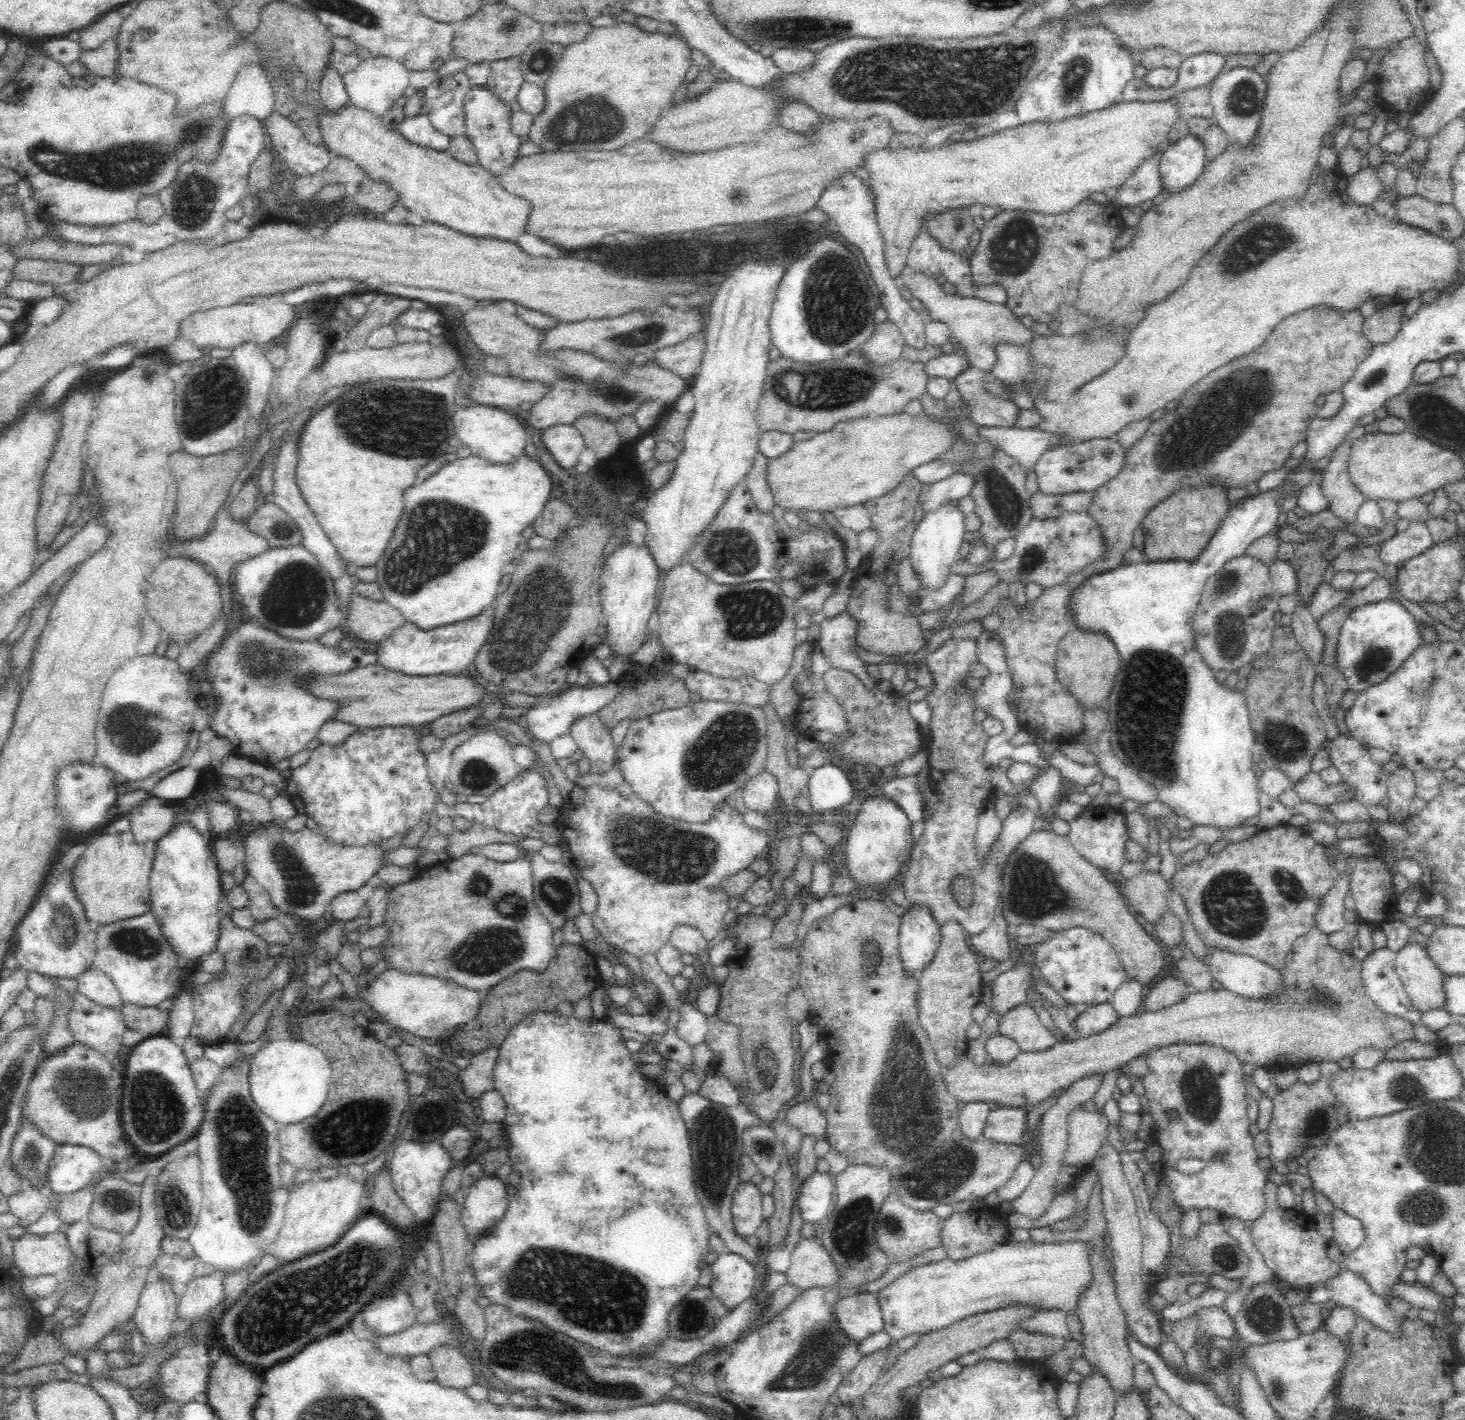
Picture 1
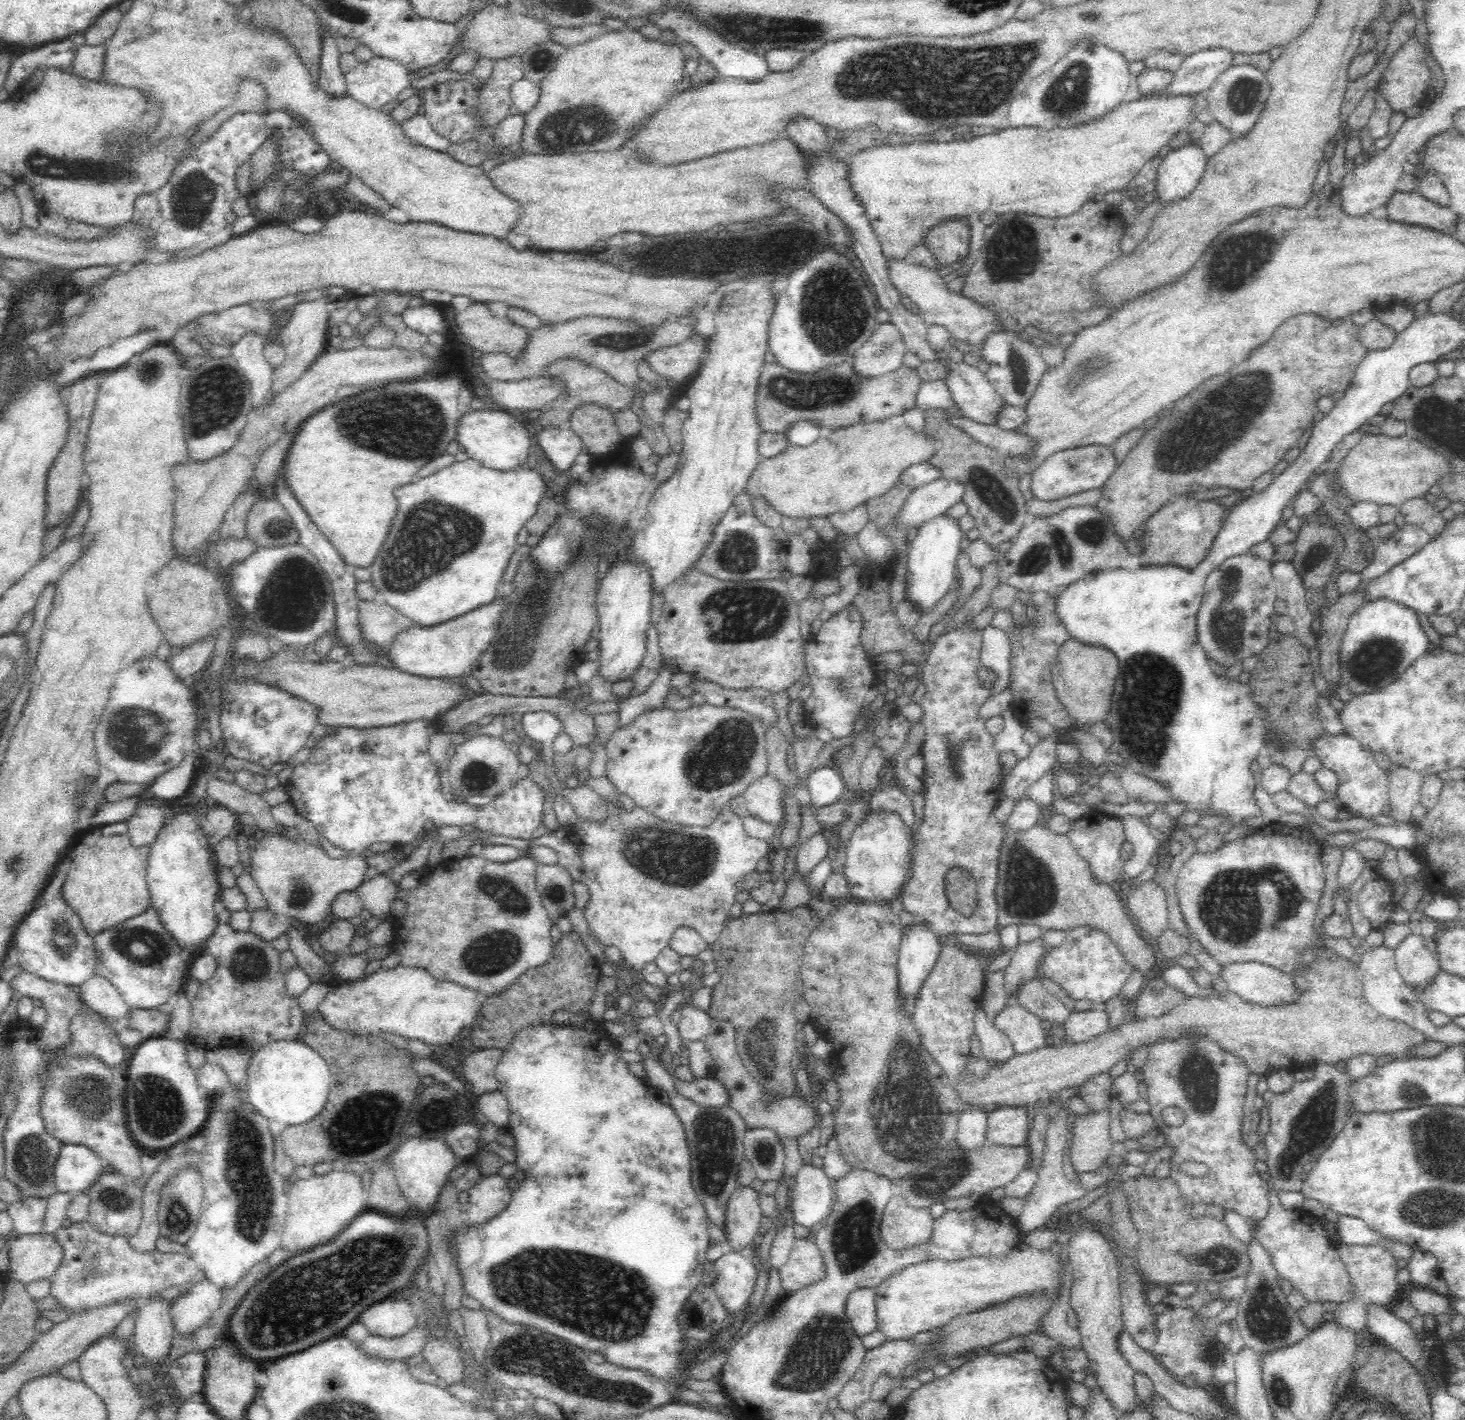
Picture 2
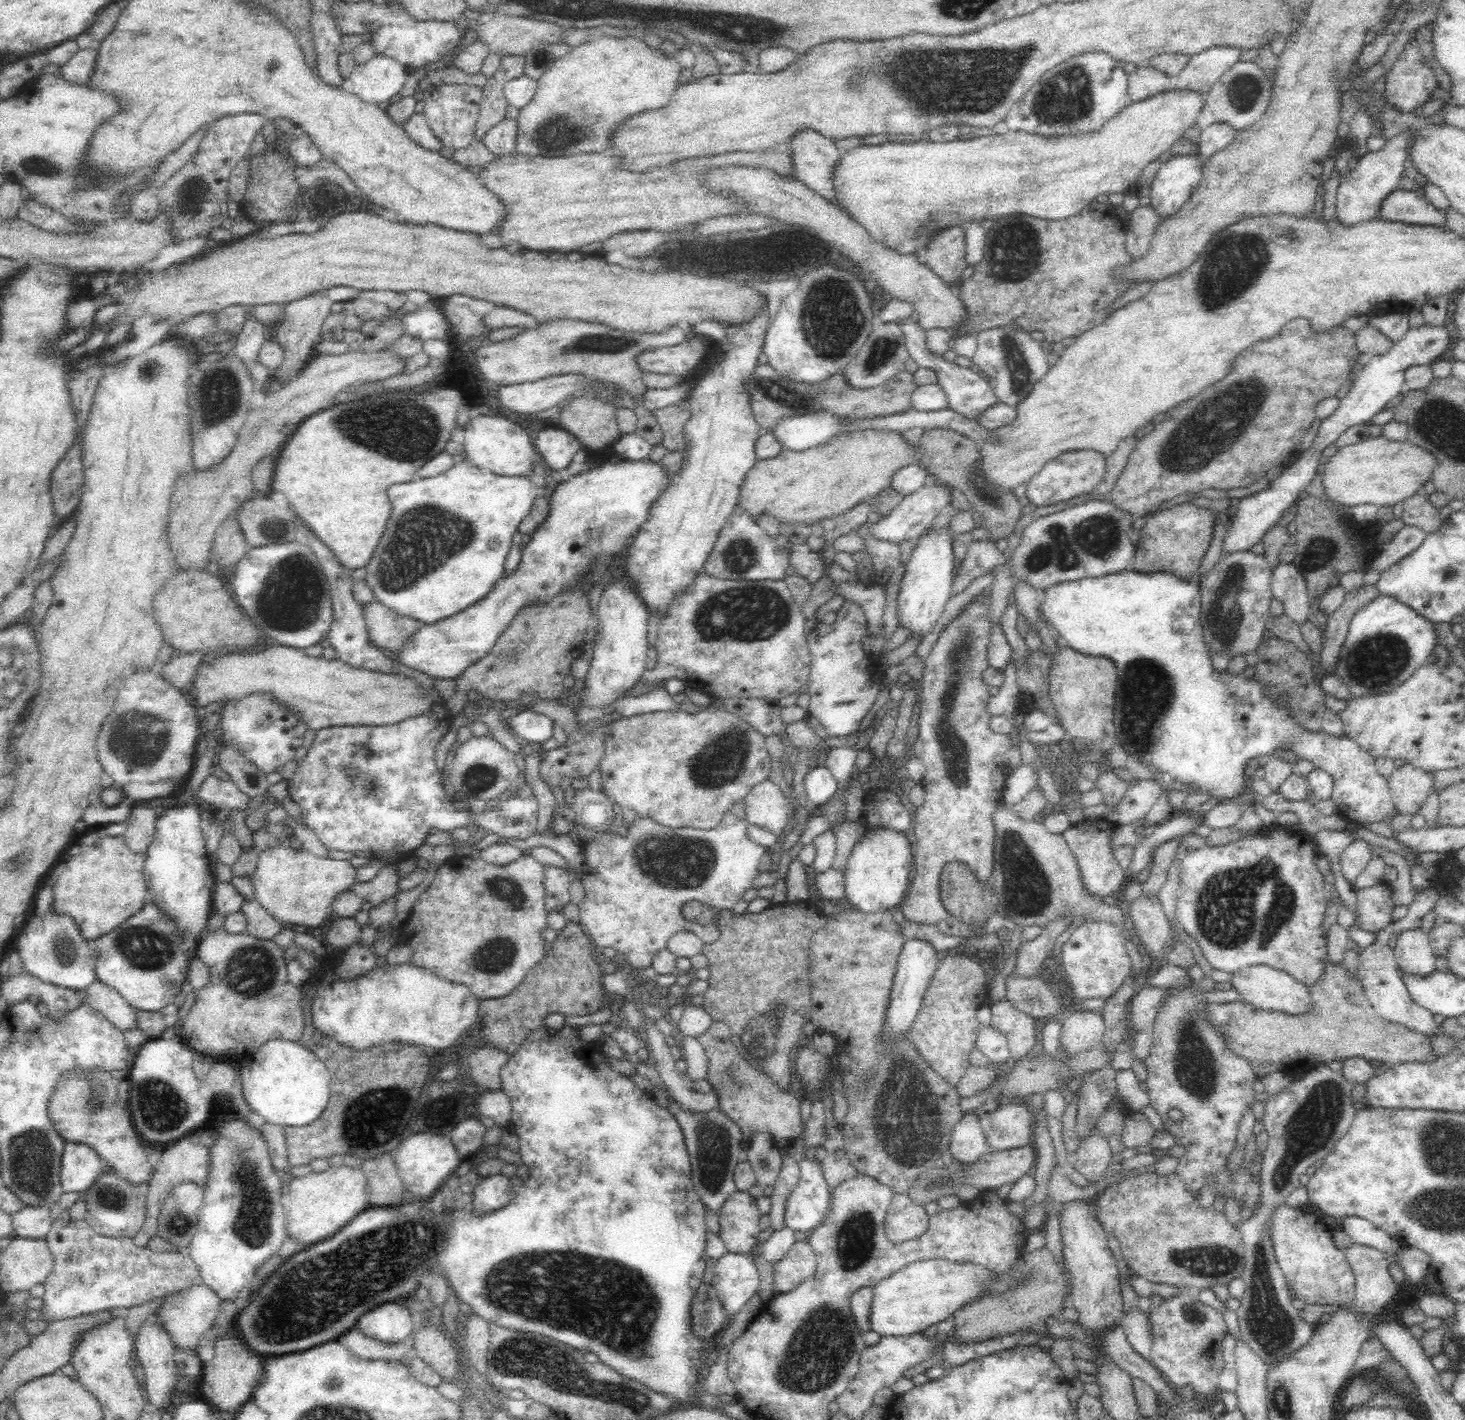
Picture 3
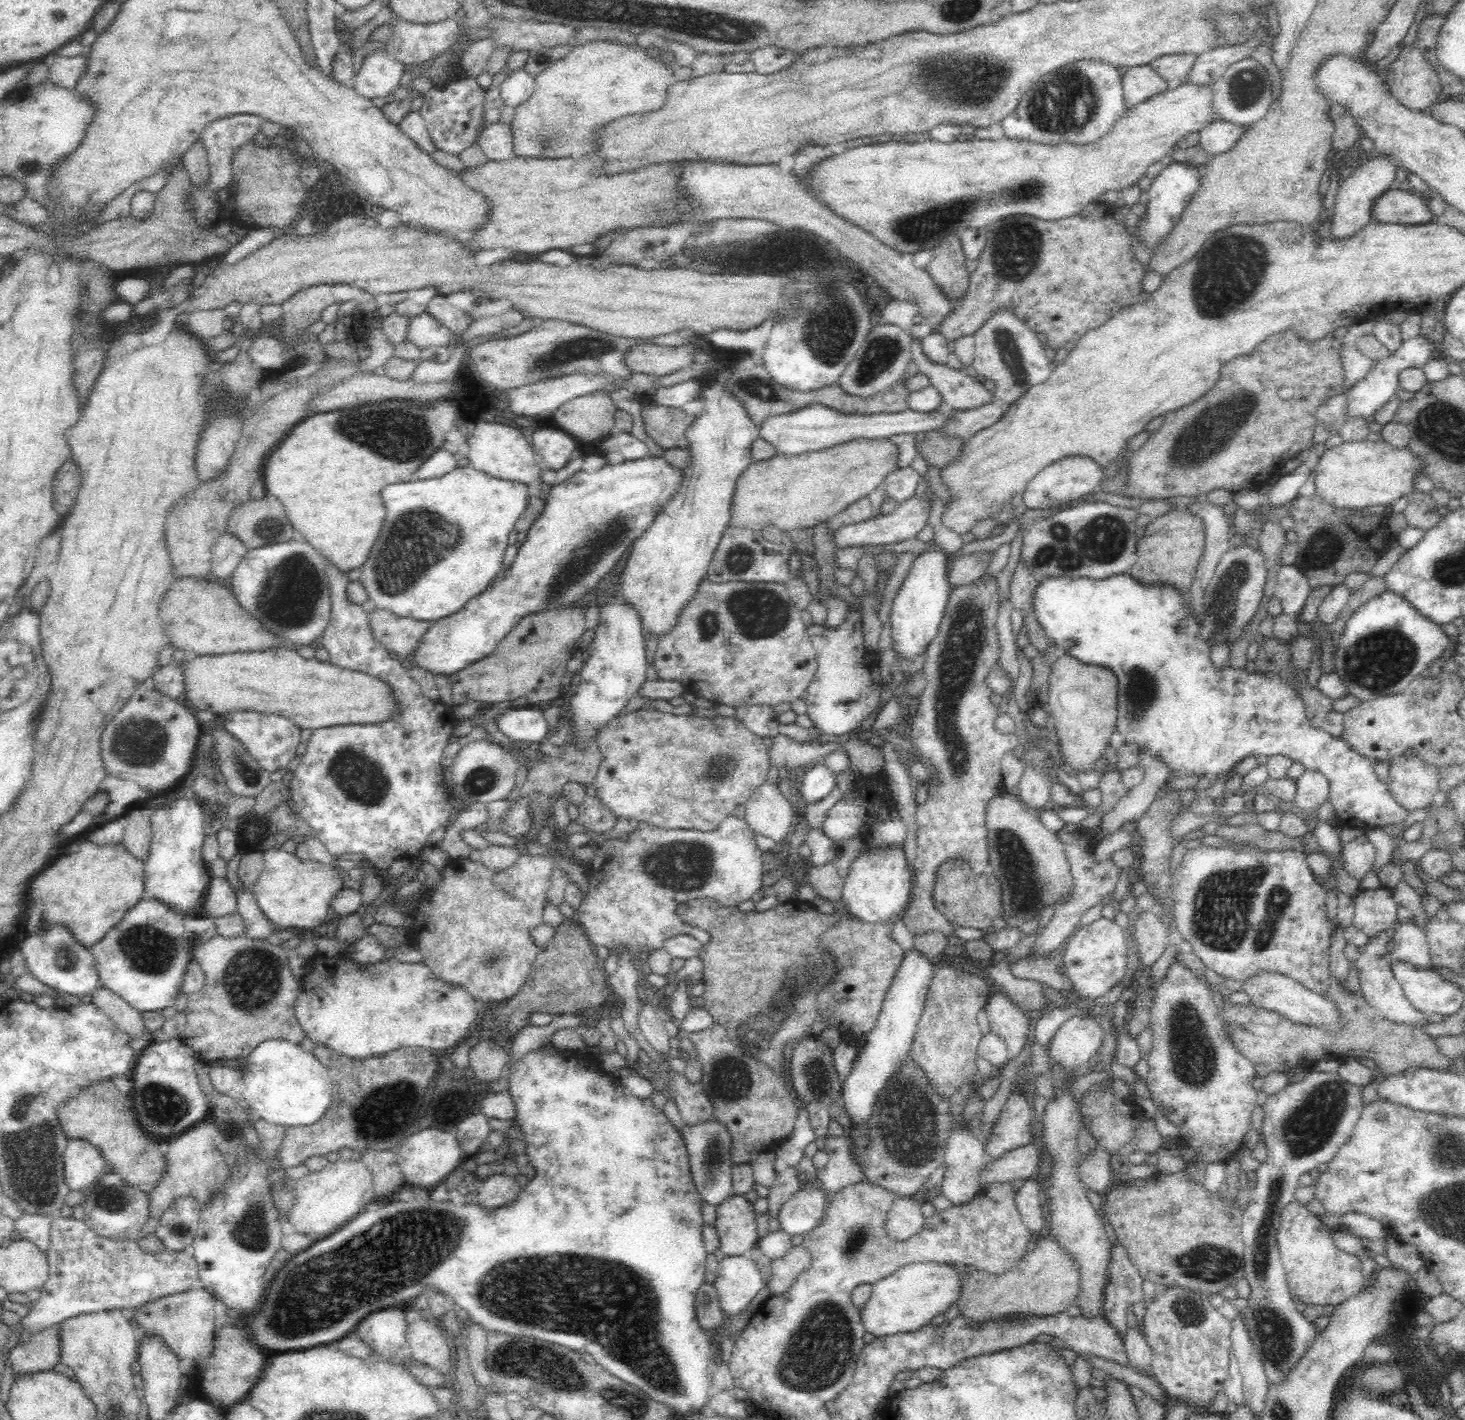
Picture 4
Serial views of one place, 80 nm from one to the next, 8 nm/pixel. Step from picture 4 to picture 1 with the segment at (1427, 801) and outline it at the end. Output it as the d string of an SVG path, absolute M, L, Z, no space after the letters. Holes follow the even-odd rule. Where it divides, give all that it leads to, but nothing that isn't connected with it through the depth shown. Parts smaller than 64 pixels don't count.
M1399 766L1388 776L1387 796L1390 800L1388 809L1390 822L1400 822L1410 814L1409 804L1415 794L1415 780L1413 771Z

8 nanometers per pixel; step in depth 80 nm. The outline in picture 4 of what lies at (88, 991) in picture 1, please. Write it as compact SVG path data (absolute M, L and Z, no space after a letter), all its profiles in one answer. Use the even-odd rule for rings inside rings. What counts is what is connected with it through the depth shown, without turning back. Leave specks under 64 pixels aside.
M104 987L96 988L91 995L92 1004L104 1011L122 1032L129 1034L132 1038L136 1036L150 1038L150 1035L143 1030L141 1012L130 1006L126 999Z

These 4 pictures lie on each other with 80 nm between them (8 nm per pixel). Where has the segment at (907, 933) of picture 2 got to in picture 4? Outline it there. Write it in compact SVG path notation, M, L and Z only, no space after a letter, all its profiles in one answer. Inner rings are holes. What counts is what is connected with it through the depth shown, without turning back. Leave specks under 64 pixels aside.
M914 946L903 953L898 972L884 999L878 1022L868 1036L869 1044L842 1084L840 1100L844 1103L851 1122L856 1125L863 1125L885 1080L904 1062L904 1058L911 1054L912 1039L935 974L936 962L937 960L928 958L922 950Z

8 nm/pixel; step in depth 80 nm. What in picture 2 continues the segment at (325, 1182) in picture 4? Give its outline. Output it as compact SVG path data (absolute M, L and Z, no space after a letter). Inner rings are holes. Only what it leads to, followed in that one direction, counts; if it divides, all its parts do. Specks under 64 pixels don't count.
M344 1169L334 1170L324 1176L312 1175L302 1179L295 1177L286 1189L288 1214L277 1248L282 1248L288 1258L332 1242L354 1218L371 1209L368 1192L362 1187L361 1175Z

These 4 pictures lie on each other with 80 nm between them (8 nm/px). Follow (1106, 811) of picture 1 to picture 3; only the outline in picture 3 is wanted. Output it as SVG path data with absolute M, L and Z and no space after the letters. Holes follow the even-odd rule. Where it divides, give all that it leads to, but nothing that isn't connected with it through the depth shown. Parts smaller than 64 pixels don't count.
M1106 818L1092 819L1089 823L1081 821L1073 824L1062 832L1062 836L1068 841L1072 853L1080 863L1080 873L1083 874L1084 885L1092 893L1108 896L1115 894L1122 882L1128 881L1127 871L1114 855L1114 836L1120 828L1120 823L1106 821Z

